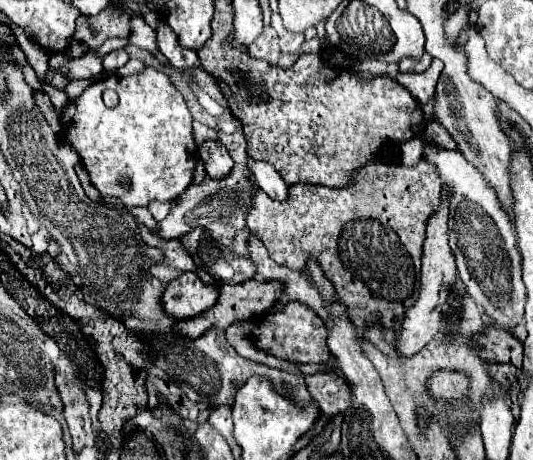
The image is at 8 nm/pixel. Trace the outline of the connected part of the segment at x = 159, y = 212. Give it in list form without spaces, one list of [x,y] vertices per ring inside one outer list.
[[[169,201],[169,203],[151,203],[149,211],[155,217],[155,221],[163,221],[171,213],[173,205],[175,205],[175,201]]]

